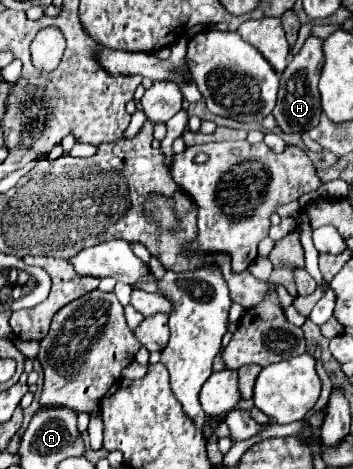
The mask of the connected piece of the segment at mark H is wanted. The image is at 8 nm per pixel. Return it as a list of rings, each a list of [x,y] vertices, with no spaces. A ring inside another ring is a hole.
[[[308,36],[302,50],[294,56],[294,60],[286,66],[286,70],[280,76],[280,92],[278,102],[274,108],[274,118],[278,126],[284,132],[296,132],[302,134],[318,124],[322,108],[320,108],[320,92],[318,92],[318,80],[324,66],[324,52],[322,52],[322,40],[318,36]]]

